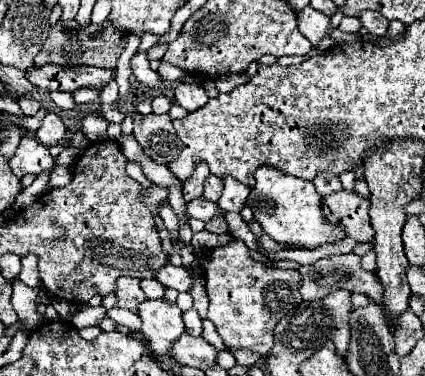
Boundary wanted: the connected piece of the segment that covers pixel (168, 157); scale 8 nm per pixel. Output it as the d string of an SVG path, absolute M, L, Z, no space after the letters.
M134 113L134 137L144 153L160 165L172 163L182 149L182 141L178 139L168 115Z

